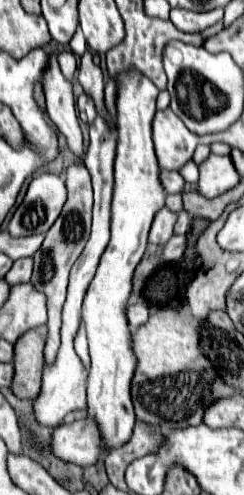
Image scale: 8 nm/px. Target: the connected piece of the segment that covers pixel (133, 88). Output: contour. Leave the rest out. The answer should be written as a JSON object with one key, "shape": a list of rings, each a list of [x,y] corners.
{"shape":[[[137,71],[121,75],[117,93],[117,157],[115,157],[115,189],[111,207],[111,241],[101,255],[97,273],[83,301],[83,323],[89,339],[91,369],[87,379],[89,415],[97,421],[107,449],[115,449],[129,441],[135,425],[135,409],[131,401],[131,381],[137,367],[133,353],[133,337],[127,321],[127,301],[133,291],[133,275],[141,263],[149,229],[161,207],[165,207],[165,189],[159,181],[159,163],[153,147],[153,117],[159,89]]]}

